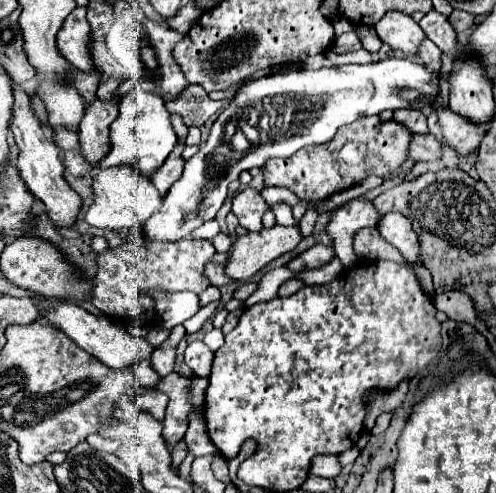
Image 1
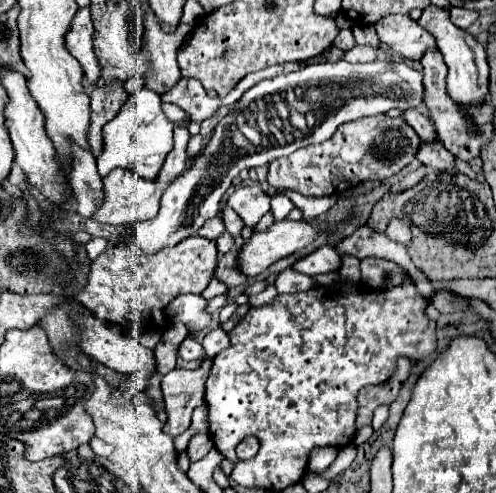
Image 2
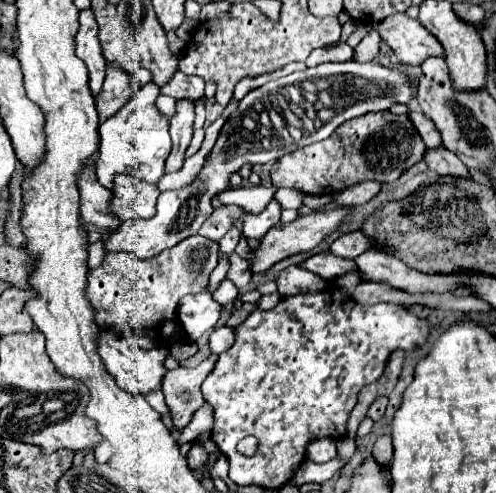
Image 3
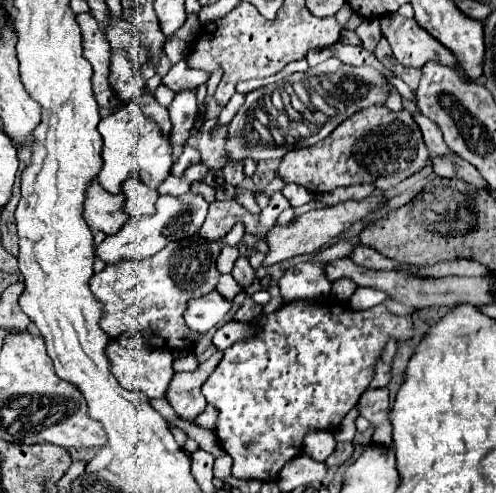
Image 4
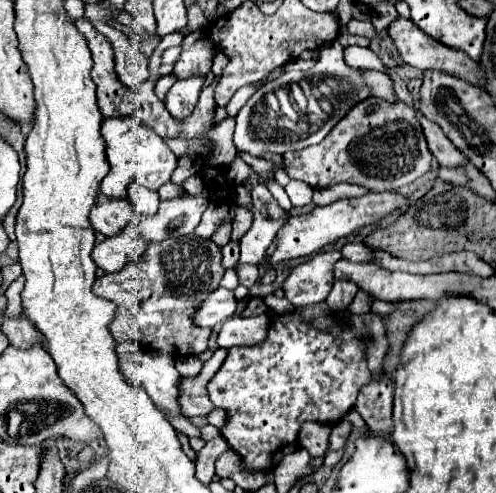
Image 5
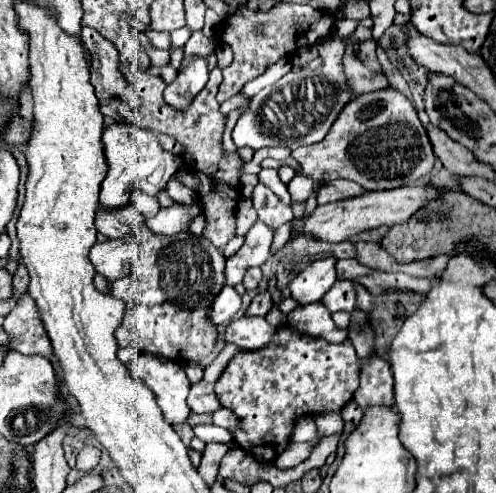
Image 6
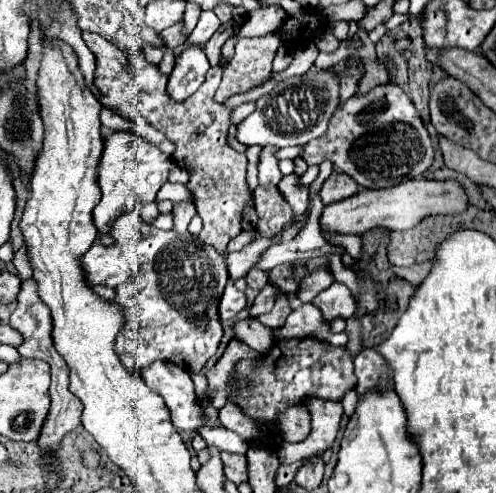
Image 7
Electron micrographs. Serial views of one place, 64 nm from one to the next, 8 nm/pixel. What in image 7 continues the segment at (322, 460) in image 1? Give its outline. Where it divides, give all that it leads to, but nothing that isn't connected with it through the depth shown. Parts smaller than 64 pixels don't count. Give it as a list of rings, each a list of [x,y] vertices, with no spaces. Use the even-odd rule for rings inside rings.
[[[290,408],[280,420],[280,434],[288,442],[300,442],[310,434],[310,414],[306,408]]]

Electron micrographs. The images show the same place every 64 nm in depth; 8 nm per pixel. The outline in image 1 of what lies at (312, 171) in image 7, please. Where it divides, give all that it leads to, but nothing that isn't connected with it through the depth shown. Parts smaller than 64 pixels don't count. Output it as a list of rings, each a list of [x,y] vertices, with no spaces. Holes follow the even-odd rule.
[[[276,204],[274,208],[274,214],[276,214],[276,222],[280,226],[296,226],[296,220],[292,216],[292,208],[288,204]]]

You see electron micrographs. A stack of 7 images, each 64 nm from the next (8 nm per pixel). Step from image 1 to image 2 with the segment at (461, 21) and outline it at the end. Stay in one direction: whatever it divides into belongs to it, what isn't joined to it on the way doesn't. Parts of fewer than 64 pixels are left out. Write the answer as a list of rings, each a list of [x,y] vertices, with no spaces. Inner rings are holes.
[[[450,8],[450,20],[458,26],[458,28],[468,28],[470,24],[474,24],[478,18],[478,12],[468,12],[466,8]]]

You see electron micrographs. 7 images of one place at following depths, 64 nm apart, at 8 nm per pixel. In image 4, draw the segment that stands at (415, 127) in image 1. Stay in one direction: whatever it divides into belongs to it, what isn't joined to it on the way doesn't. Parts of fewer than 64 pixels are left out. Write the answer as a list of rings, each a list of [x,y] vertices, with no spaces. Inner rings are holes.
[[[420,112],[414,114],[414,120],[416,120],[416,124],[418,124],[418,128],[420,128],[422,136],[424,136],[424,142],[426,142],[426,146],[428,146],[428,150],[430,150],[432,156],[450,154],[450,148],[446,148],[446,144],[444,144],[444,140],[442,140],[442,132],[440,132],[440,128],[436,126],[436,122],[428,120],[428,118],[422,116]]]

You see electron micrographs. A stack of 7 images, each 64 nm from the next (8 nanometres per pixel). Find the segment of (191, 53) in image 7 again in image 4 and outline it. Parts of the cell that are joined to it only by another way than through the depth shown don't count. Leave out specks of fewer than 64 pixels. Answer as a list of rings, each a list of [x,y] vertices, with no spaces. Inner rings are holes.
[[[182,90],[174,96],[174,102],[168,108],[172,130],[170,130],[170,142],[172,142],[172,160],[176,162],[182,154],[182,148],[186,140],[192,134],[194,120],[196,120],[196,92],[194,90]]]

